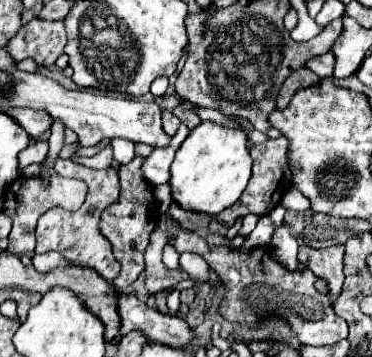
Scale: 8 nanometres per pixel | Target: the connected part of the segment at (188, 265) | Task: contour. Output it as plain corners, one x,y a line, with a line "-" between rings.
181,253
179,265
197,281
197,285
205,285
205,283
211,281
209,279
211,277
211,267
201,255
197,255
197,253

